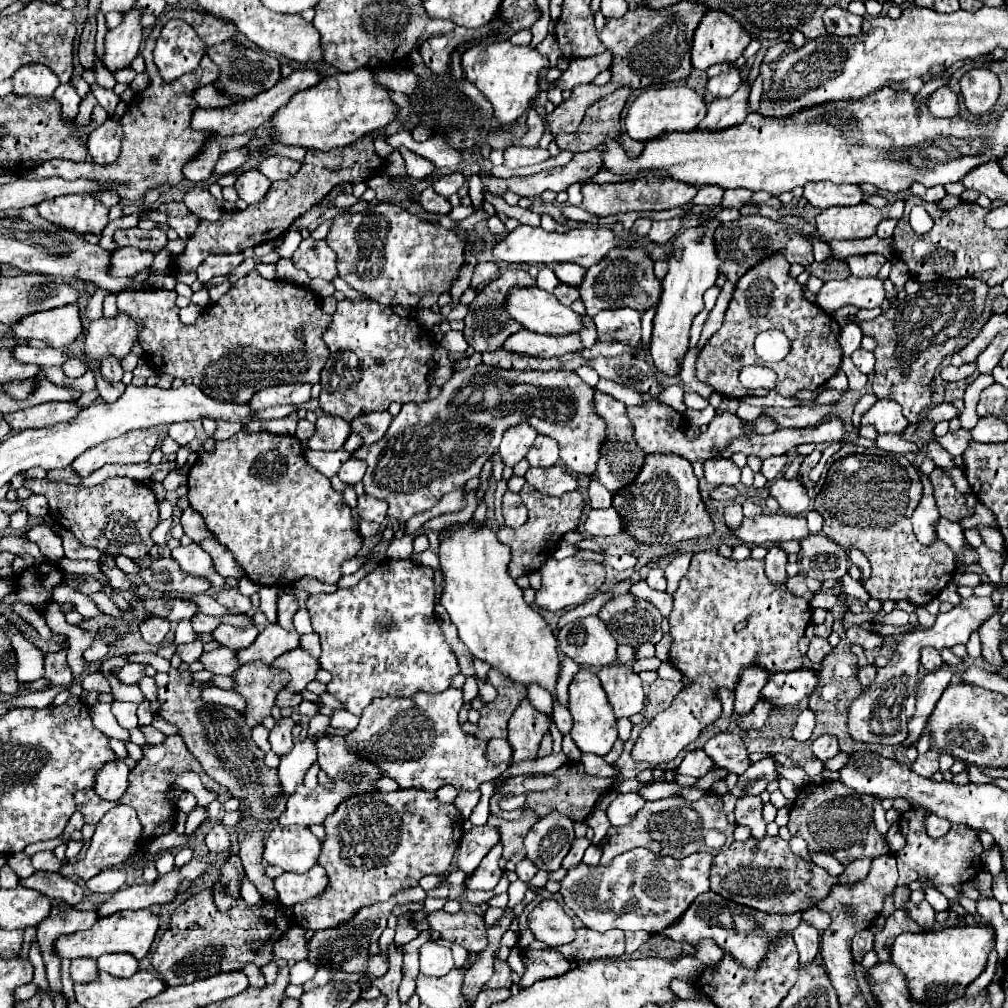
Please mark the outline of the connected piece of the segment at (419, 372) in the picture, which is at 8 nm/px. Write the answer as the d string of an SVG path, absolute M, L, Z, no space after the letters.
M337 303L337 311L323 335L331 357L321 371L321 409L351 421L361 413L383 411L391 401L427 401L427 375L435 365L429 335L415 319L399 317L379 303Z

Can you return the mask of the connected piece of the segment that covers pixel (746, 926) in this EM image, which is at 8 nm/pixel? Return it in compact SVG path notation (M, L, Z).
M709 891L705 895L699 895L689 905L689 911L685 911L685 915L681 915L681 919L673 923L673 927L667 927L659 935L665 935L677 943L689 943L689 945L697 945L701 943L701 939L713 939L725 953L733 955L733 959L737 959L743 967L757 969L761 961L765 959L765 955L769 953L769 947L773 947L773 941L781 937L781 931L793 931L799 921L801 921L799 913L769 915L769 913L761 913L757 909L727 901L719 897L717 893Z

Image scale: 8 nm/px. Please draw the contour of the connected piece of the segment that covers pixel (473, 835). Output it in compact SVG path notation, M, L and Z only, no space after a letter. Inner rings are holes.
M489 825L473 827L469 833L463 835L457 853L457 869L463 869L465 879L473 875L481 859L491 851L495 843L499 843L499 833Z

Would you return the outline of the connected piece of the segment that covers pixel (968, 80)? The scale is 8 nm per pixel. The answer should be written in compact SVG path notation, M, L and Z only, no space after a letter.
M971 69L961 81L961 97L969 113L983 117L989 115L999 99L999 79L989 69Z

